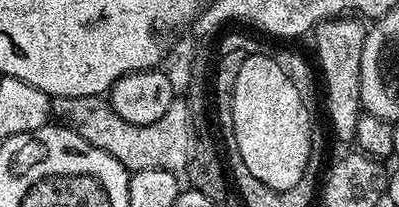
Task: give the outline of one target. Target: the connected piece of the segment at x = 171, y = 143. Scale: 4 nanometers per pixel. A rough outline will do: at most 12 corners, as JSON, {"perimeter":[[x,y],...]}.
{"perimeter":[[55,96],[51,116],[130,173],[188,166],[186,101],[128,124],[100,96]]}

